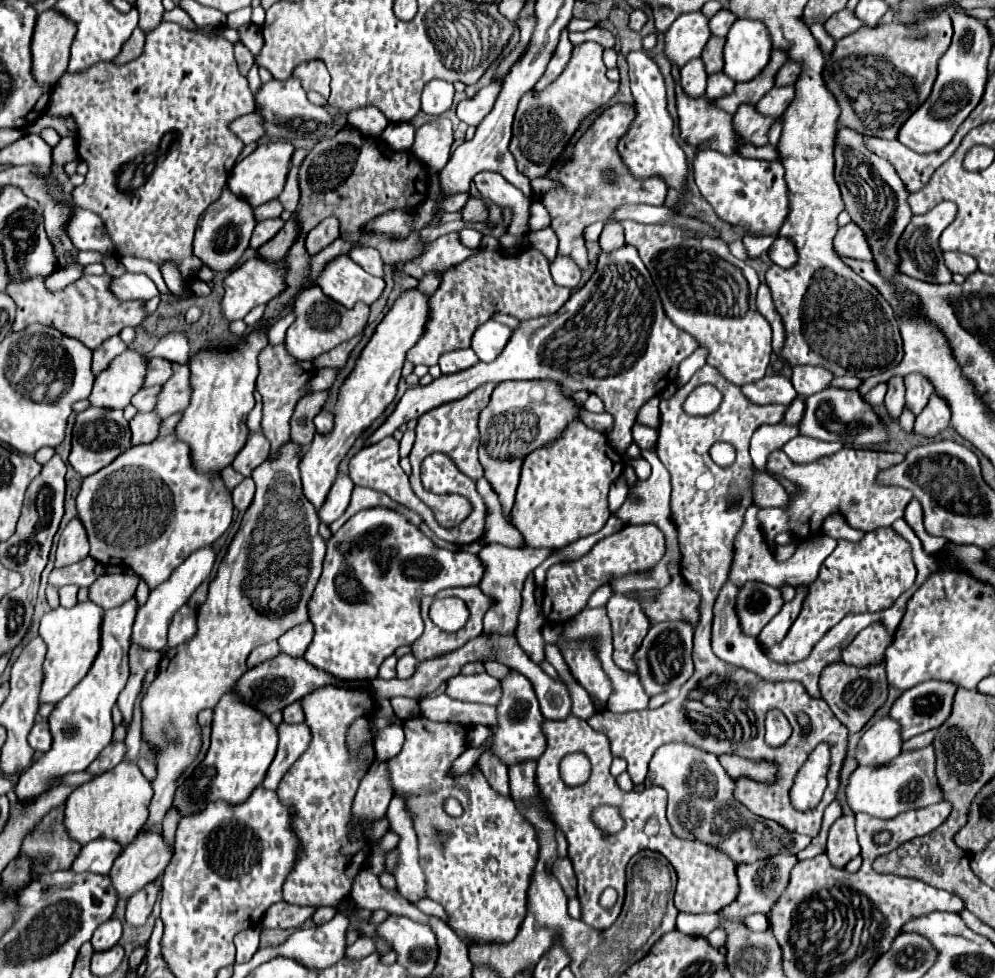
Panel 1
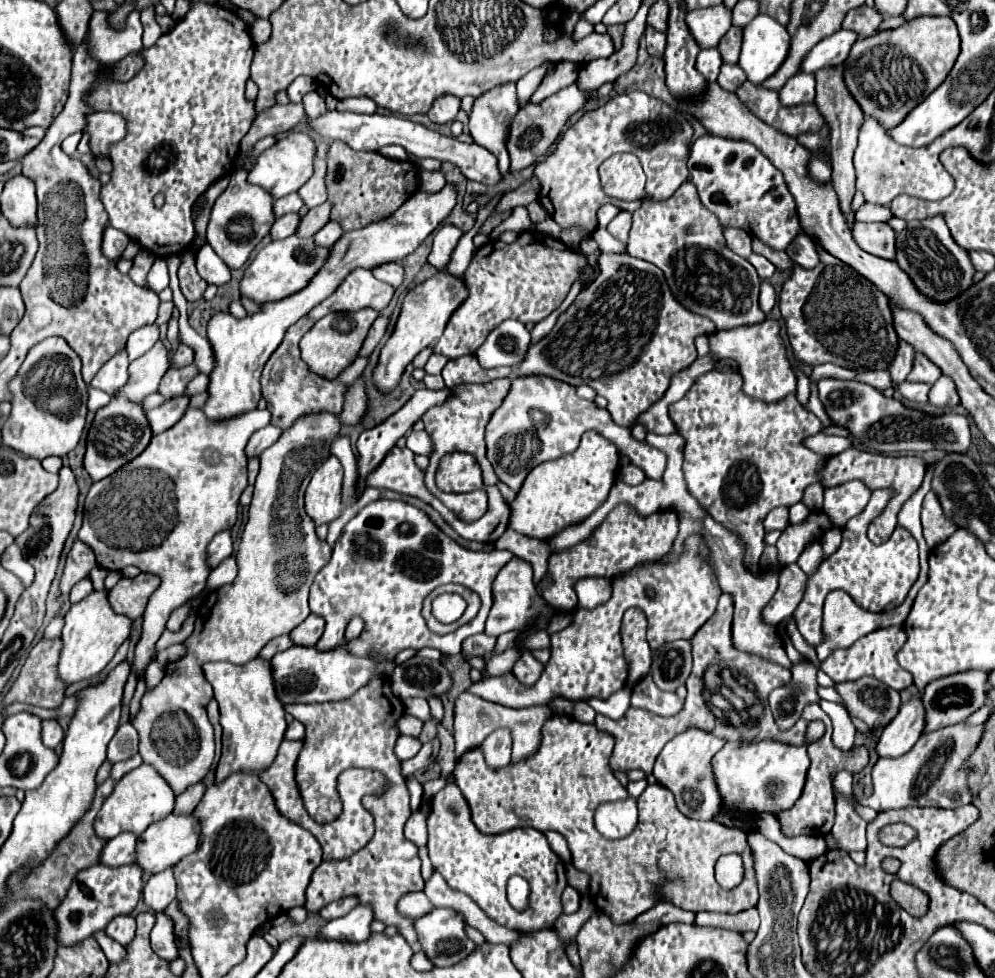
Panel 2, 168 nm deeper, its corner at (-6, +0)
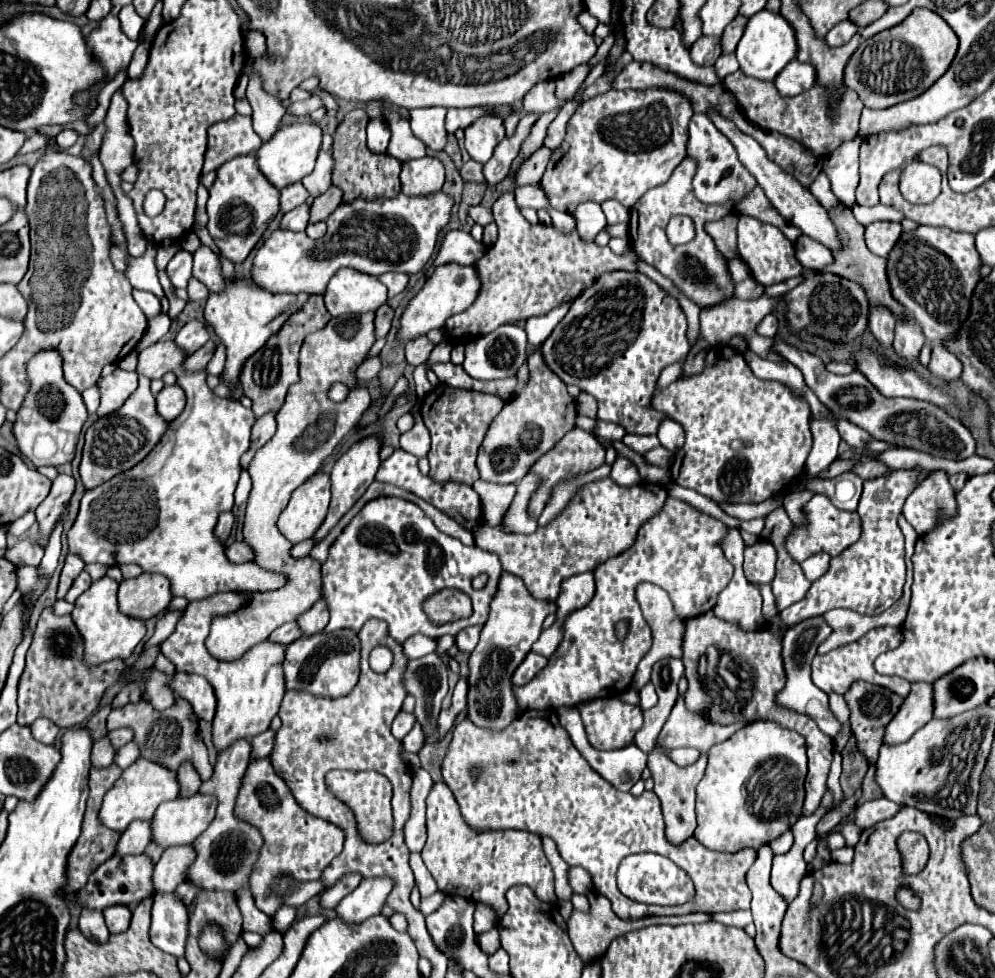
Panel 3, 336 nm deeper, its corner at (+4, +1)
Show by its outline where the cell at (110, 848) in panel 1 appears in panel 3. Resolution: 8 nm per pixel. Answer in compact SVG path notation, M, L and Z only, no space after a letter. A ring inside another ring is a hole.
M150 821L130 823L116 843L116 855L140 855L150 843Z

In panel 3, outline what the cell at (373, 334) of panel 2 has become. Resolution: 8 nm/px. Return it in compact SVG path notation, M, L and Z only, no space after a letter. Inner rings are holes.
M382 305L374 315L376 315L374 317L374 335L376 335L376 339L382 339L388 333L388 329L390 329L394 311L388 305Z

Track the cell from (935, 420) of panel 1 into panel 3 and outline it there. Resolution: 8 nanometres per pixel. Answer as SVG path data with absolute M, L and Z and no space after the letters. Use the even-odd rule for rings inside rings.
M934 345L932 347L932 359L930 359L930 365L928 365L928 371L934 375L934 377L940 377L944 381L956 381L960 377L960 371L962 371L962 365L960 361L942 345Z

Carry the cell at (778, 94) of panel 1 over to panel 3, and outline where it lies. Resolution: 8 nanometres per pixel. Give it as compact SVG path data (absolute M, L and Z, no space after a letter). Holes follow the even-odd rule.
M792 59L788 63L788 67L784 67L784 71L780 71L780 75L774 79L774 85L780 91L780 95L794 97L798 93L812 89L814 81L816 81L814 67L806 65L806 63L798 63L796 59Z

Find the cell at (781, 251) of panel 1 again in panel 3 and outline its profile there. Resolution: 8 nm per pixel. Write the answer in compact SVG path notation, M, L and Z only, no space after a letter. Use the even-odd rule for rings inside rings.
M800 235L796 239L794 253L806 271L820 271L834 259L832 251L828 247L824 247L822 243L818 243L814 239L808 239L808 235Z

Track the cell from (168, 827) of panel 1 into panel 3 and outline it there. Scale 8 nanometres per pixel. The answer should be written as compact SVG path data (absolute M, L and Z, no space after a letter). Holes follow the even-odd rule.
M184 763L184 767L180 767L180 771L178 771L178 783L180 783L180 797L192 797L198 793L202 779L194 771L192 765Z

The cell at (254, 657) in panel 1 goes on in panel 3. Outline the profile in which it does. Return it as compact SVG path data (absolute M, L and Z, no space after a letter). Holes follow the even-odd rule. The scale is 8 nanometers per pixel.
M292 621L292 623L284 623L282 627L274 629L274 631L270 633L268 641L272 641L272 643L282 643L282 645L288 645L288 643L296 641L300 635L302 635L302 633L300 633L300 629L298 629L298 627L296 627L296 623Z

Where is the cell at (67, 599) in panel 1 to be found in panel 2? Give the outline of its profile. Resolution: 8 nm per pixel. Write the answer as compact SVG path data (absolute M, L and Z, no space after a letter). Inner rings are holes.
M90 578L80 580L80 582L72 588L72 592L70 592L70 602L72 602L72 604L74 604L74 602L80 602L80 600L82 600L82 598L86 598L92 590L94 590L94 588L92 588Z

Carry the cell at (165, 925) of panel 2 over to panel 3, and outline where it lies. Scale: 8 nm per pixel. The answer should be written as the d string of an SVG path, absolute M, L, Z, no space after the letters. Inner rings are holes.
M160 895L152 905L150 941L164 953L184 957L188 937L188 911L174 895Z

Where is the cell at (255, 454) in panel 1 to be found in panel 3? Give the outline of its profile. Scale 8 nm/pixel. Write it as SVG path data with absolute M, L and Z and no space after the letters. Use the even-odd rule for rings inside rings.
M268 413L268 415L262 415L260 419L256 419L254 427L252 427L252 441L250 441L250 449L258 449L262 447L268 439L272 439L274 431L276 431L276 419L274 419L276 413Z

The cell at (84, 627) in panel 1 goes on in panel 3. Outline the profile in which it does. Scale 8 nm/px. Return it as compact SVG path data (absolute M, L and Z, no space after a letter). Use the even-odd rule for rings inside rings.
M102 577L94 581L90 589L84 591L74 603L74 611L70 615L84 641L84 659L82 659L84 665L98 665L112 659L126 659L132 655L134 647L146 635L144 621L132 619L118 611L116 587L118 587L116 581L112 581L110 577Z

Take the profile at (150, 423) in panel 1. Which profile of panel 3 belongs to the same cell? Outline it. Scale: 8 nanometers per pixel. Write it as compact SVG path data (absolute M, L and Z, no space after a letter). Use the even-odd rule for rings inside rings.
M178 385L164 387L164 389L156 395L156 411L158 411L158 415L160 415L166 423L170 423L172 419L176 419L176 417L182 413L184 403L186 403L184 391L182 391Z

